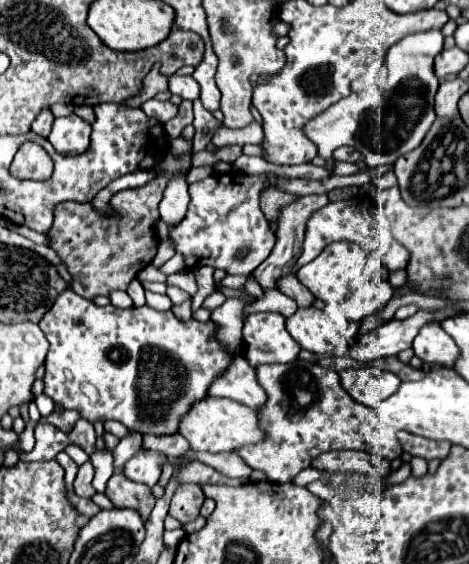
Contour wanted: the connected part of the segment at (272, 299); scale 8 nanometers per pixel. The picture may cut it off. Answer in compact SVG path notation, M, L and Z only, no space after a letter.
M271 289L271 291L265 291L263 299L258 299L252 304L247 305L244 315L246 318L249 314L255 312L277 311L277 313L289 317L289 315L293 315L295 309L297 309L297 303L291 297L279 293L277 289Z

